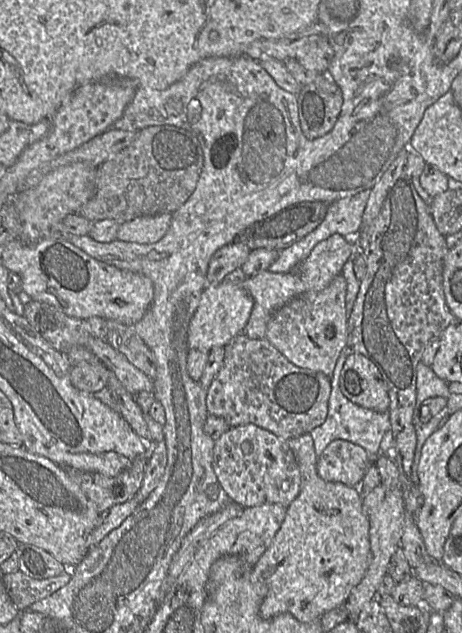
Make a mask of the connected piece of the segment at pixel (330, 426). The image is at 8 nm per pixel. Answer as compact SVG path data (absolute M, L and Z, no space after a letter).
M332 374L329 375L331 379L331 393L328 401L328 414L324 423L316 428L314 428L309 435L312 437L314 442L314 450L318 456L322 454L324 449L335 440L344 440L351 442L357 446L363 448L372 464L375 464L381 451L380 451L380 443L384 436L384 434L391 429L391 424L389 420L389 415L387 412L380 413L375 412L366 408L362 408L351 403L341 392L339 386L339 380L336 378L332 378Z

